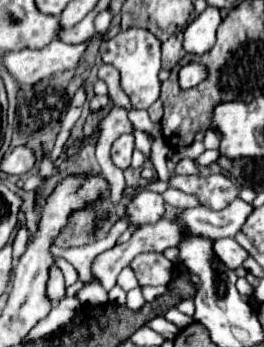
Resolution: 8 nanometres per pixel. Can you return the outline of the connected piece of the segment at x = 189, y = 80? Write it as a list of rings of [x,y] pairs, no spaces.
[[[189,61],[187,65],[181,67],[179,71],[179,87],[181,89],[191,89],[191,87],[197,87],[201,81],[205,81],[205,65],[199,63],[199,61]]]

